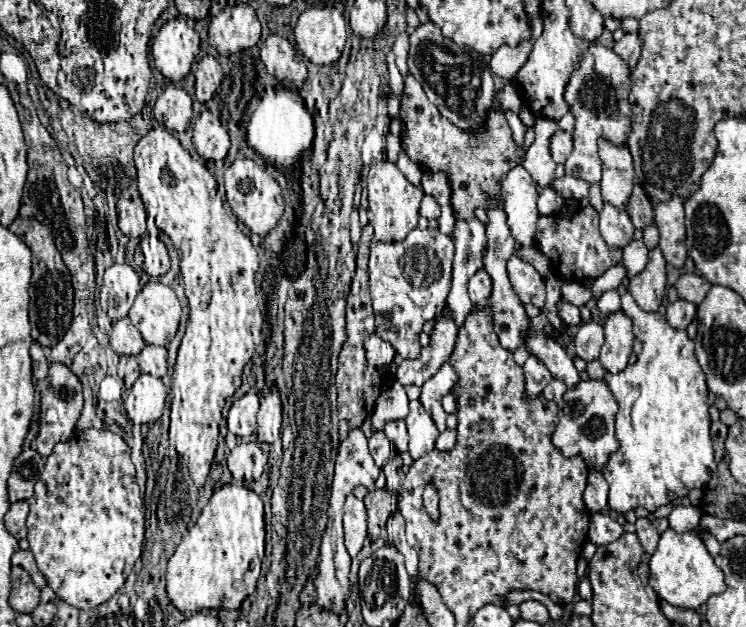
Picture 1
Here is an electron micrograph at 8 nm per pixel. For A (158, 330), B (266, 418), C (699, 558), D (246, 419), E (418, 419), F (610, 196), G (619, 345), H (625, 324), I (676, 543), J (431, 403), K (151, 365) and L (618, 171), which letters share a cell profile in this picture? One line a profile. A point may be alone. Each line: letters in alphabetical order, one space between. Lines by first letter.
A
B
C I
D
E
F L
G H
J
K

